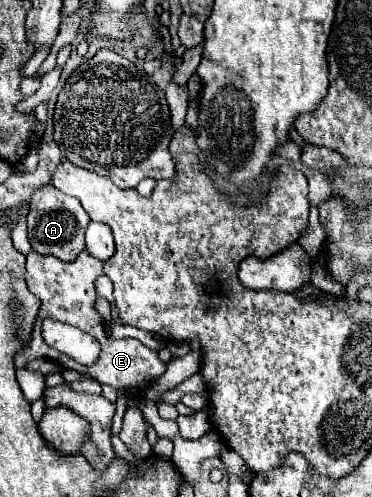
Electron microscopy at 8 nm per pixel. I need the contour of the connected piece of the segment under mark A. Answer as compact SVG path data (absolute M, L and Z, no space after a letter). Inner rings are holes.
M46 185L34 191L26 221L28 221L28 241L32 249L42 255L54 255L62 261L74 261L76 255L84 249L84 231L90 223L90 217L76 197L64 195L54 185Z

